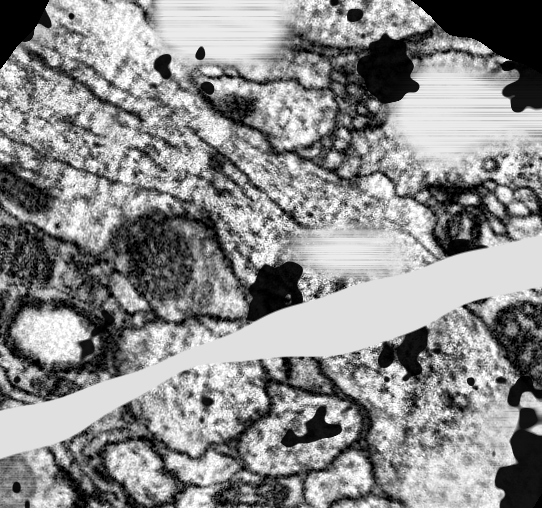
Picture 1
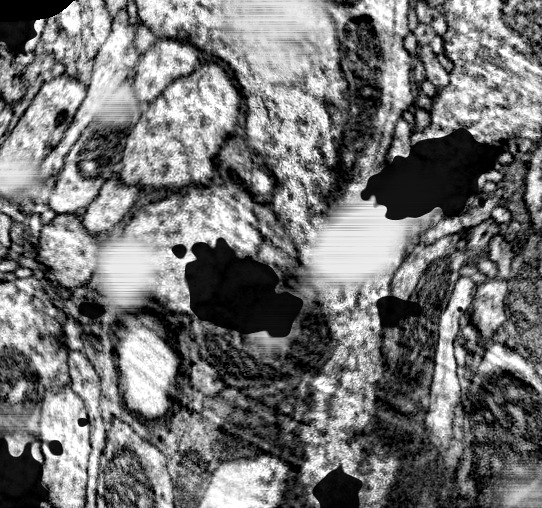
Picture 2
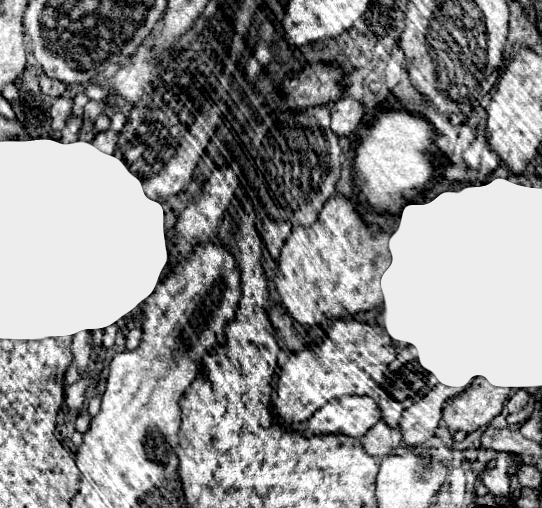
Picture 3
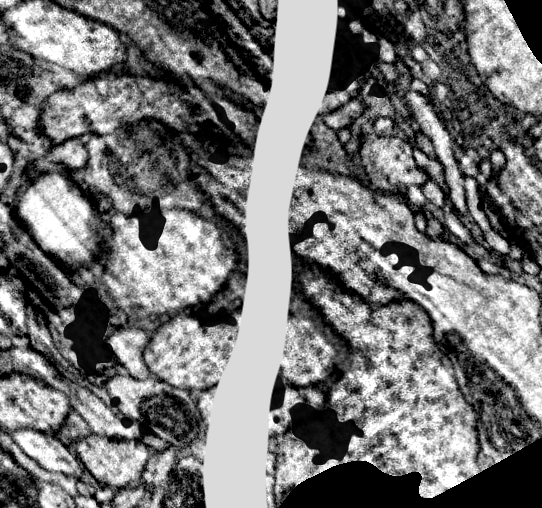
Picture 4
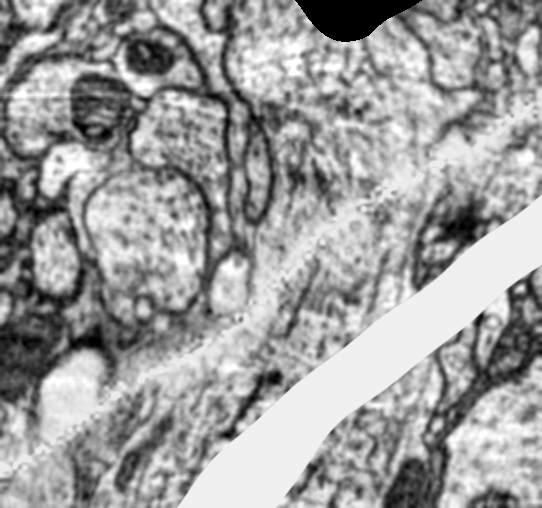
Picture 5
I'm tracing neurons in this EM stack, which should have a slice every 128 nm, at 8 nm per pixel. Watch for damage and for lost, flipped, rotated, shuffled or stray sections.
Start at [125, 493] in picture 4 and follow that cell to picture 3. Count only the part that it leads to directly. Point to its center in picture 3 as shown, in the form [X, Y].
[509, 440]

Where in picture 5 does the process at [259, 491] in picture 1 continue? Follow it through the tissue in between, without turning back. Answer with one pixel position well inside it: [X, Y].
[65, 155]

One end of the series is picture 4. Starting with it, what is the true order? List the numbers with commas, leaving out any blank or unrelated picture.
4, 3, 2, 1, 5

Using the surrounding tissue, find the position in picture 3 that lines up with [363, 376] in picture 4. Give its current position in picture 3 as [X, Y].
[256, 449]

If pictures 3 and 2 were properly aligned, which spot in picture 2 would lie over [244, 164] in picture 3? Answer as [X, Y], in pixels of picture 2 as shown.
[340, 321]

